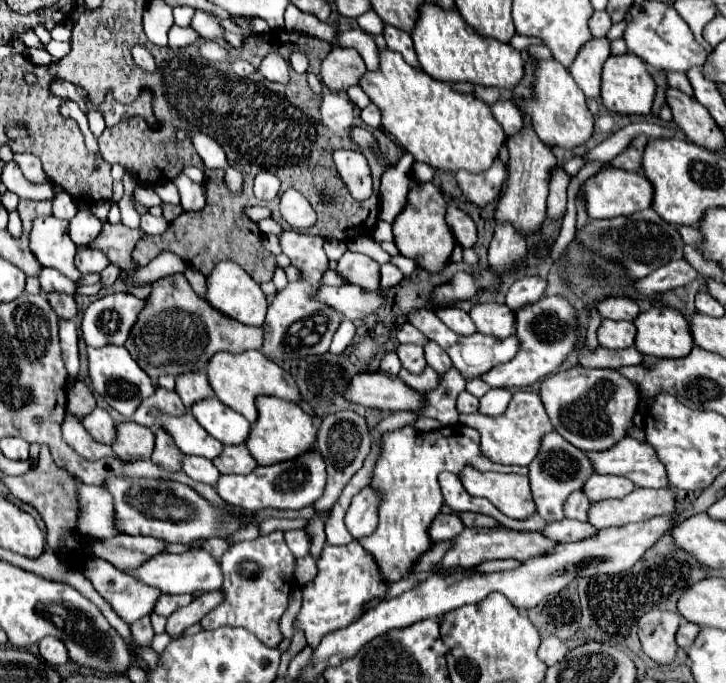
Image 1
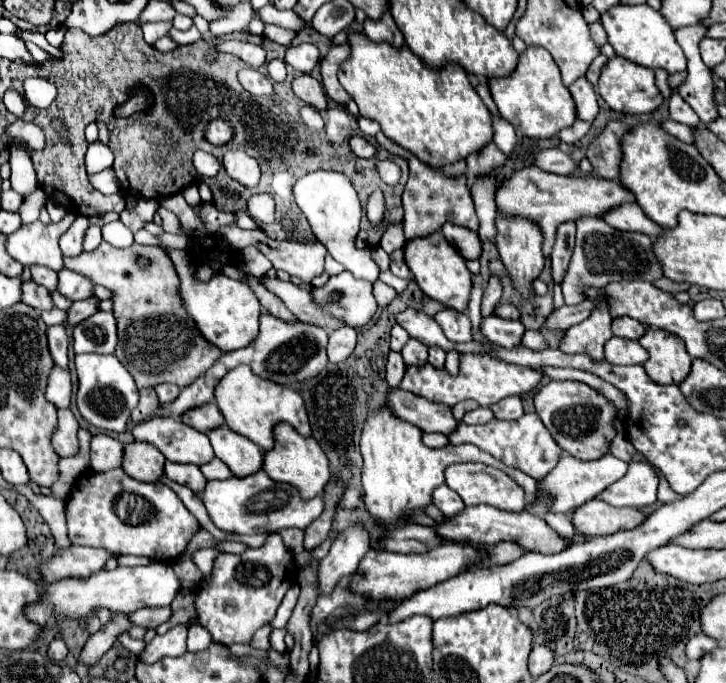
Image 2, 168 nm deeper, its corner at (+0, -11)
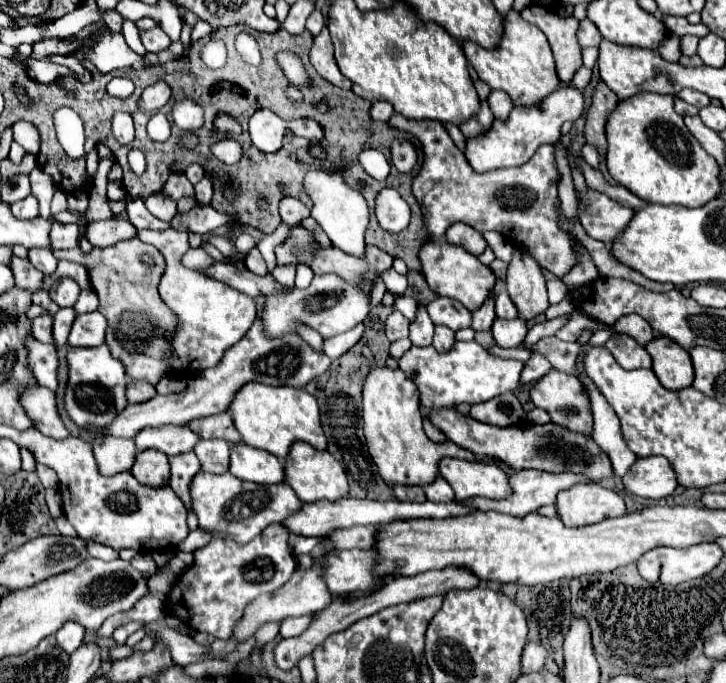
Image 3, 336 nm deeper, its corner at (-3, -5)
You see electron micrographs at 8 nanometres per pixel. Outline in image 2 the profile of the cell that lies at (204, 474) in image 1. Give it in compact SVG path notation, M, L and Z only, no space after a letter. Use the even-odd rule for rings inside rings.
M165 462L165 476L181 486L191 488L195 494L203 492L207 480L201 476L199 466L195 464L177 464L177 462Z

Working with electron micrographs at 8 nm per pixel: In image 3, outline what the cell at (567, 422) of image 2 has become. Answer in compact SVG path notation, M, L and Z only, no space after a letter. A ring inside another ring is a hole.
M550 370L546 376L542 376L530 390L530 398L534 402L534 406L546 410L550 414L550 420L558 426L564 426L572 432L578 434L588 434L588 438L592 438L592 410L590 410L590 400L588 394L582 386L582 382L576 376L558 372L558 370Z

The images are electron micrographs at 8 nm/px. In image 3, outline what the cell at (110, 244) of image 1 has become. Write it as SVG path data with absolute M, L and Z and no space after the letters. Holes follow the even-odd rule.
M132 238L108 248L92 248L90 254L82 254L80 264L88 270L92 288L100 298L98 312L108 320L106 344L110 346L112 356L124 364L130 378L156 386L172 370L170 338L180 324L158 294L158 282L166 268L164 256L154 246ZM144 252L154 258L154 268L148 268L138 260Z

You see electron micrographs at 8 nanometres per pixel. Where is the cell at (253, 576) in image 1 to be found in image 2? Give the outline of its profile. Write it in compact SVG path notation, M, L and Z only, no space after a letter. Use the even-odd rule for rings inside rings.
M269 534L265 544L243 554L219 552L211 570L209 584L195 594L197 622L213 636L217 644L249 644L257 628L271 622L285 592L295 584L293 556L287 552L279 534Z

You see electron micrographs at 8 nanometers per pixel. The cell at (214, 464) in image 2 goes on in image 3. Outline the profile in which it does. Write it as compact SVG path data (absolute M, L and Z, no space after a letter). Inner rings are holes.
M200 440L194 448L194 454L198 456L202 470L210 474L224 474L230 466L230 450L228 442L220 440Z

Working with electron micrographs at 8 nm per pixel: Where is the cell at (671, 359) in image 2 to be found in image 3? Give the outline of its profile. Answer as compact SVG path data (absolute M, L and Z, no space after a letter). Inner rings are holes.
M654 338L648 342L646 350L652 356L652 370L658 376L660 384L668 390L682 390L688 388L694 380L694 368L688 350L676 346L670 338Z

